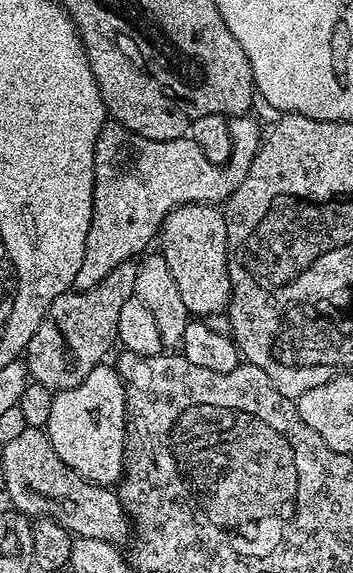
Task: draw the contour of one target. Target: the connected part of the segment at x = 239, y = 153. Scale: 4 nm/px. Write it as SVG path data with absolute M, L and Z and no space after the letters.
M250 114L236 115L230 120L229 130L233 140L231 157L220 165L209 161L197 145L194 138L166 139L153 141L149 137L141 137L125 125L108 121L103 124L101 133L95 142L95 184L93 185L93 221L89 225L89 237L85 237L85 257L81 261L81 269L77 269L73 287L76 291L93 289L101 281L117 269L117 265L142 256L150 243L156 242L167 214L182 203L226 204L227 198L245 181L249 173L249 165L253 165L253 157L257 157L257 149L261 142L259 123L251 119Z

